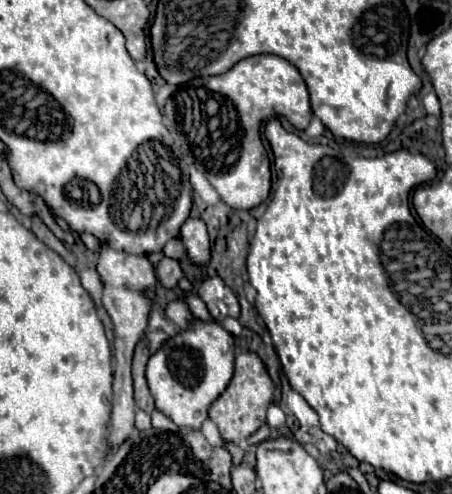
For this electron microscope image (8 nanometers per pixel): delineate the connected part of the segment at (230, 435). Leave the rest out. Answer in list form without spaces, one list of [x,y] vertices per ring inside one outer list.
[[[240,353],[234,363],[234,375],[230,379],[230,385],[208,409],[208,419],[216,423],[220,435],[226,441],[240,443],[248,439],[266,421],[266,409],[272,401],[272,393],[274,393],[274,385],[260,357],[256,353]]]

